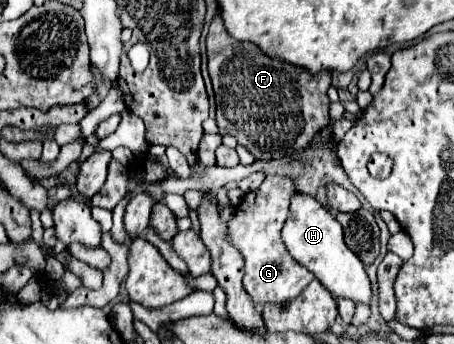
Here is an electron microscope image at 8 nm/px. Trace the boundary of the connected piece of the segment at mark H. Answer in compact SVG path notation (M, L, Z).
M298 193L294 197L290 205L288 221L282 229L282 239L290 255L306 269L310 269L334 297L350 299L356 305L370 305L372 285L362 261L346 247L342 227L336 221L336 217L326 207L322 207L316 199L304 193Z

